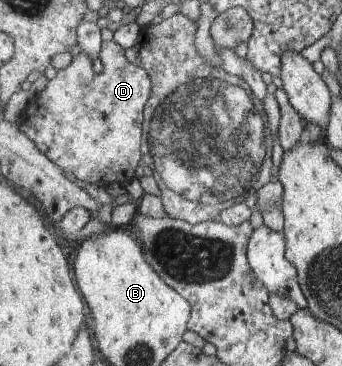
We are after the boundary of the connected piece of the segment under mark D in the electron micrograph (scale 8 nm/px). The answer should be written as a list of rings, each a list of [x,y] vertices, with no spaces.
[[[111,40],[102,45],[99,61],[79,53],[70,65],[58,71],[40,94],[29,99],[28,107],[22,114],[20,130],[23,134],[27,134],[39,151],[75,182],[107,188],[113,183],[123,187],[135,179],[135,170],[141,162],[144,111],[151,99],[152,82],[150,74],[140,63],[129,62],[126,52],[123,46]]]

